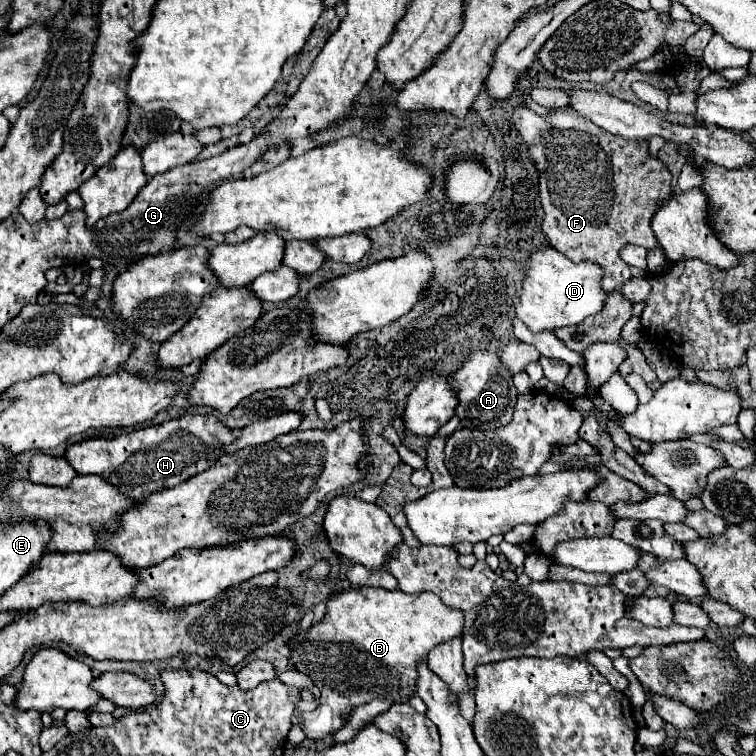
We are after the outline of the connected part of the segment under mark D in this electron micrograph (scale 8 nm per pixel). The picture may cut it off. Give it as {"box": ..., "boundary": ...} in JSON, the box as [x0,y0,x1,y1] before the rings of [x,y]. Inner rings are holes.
{"box":[517,248,607,332],"boundary":[[[547,248],[529,258],[523,288],[519,290],[517,318],[523,320],[531,332],[553,332],[563,326],[577,326],[587,316],[603,310],[607,292],[601,288],[603,268],[593,262],[571,262],[561,252]]]}

